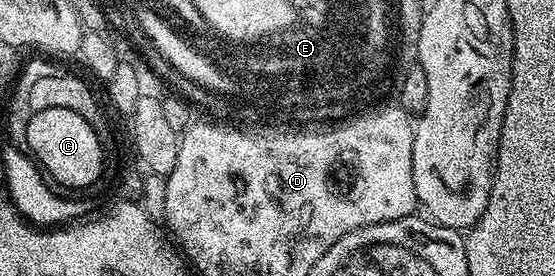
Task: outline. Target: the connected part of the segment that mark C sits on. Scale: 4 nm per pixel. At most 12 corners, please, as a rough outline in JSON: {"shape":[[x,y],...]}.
{"shape":[[33,112],[25,146],[54,183],[102,181],[106,151],[79,112]]}

